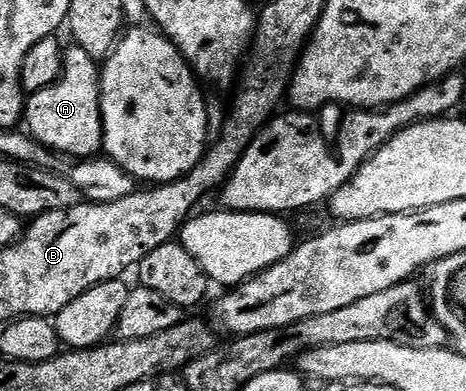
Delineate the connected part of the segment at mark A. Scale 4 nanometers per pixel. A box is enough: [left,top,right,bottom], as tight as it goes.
[23,45,105,161]

